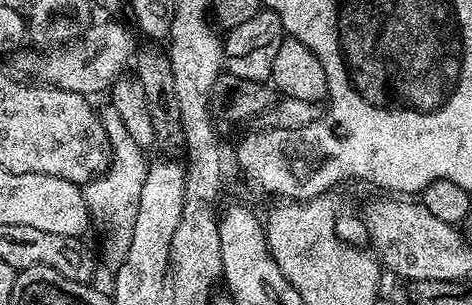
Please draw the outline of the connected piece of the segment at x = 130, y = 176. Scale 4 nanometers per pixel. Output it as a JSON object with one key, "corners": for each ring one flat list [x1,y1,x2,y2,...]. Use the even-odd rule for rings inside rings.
{"corners":[[109,103,103,105,98,123,104,127,110,145,110,168,96,180,90,181,83,188,83,193,93,226,104,235,104,259,110,267,116,267,126,256,131,243,132,227,135,226,136,213,139,211,140,192,149,173,150,163,146,161,145,148,129,134,116,107]]}

